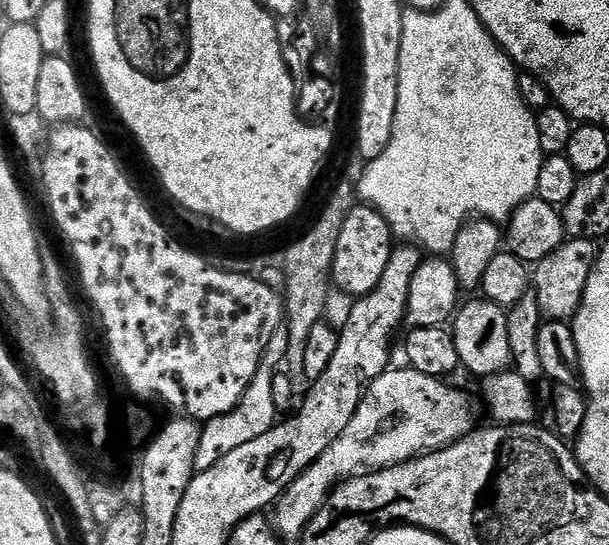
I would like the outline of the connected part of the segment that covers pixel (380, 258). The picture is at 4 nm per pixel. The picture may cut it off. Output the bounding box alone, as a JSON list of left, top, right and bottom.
[331,205,393,297]

